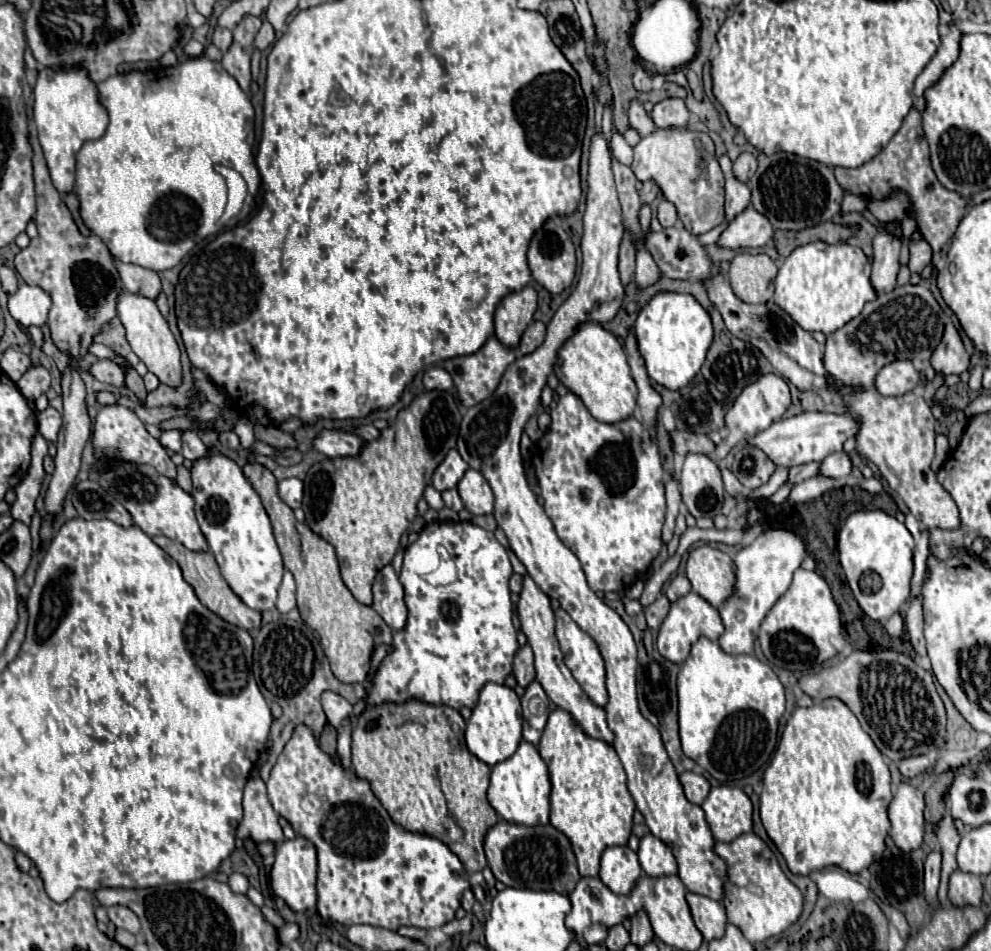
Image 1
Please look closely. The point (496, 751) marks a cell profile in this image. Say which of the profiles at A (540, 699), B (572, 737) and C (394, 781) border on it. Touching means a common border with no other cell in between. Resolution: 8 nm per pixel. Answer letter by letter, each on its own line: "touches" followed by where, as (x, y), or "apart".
A: touches (521, 718)
B: apart
C: touches (470, 750)

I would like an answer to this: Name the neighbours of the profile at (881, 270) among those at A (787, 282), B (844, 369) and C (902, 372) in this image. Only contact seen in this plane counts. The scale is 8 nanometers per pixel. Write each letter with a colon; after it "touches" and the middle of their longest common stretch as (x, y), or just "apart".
A: touches (870, 277)
B: touches (888, 291)
C: apart

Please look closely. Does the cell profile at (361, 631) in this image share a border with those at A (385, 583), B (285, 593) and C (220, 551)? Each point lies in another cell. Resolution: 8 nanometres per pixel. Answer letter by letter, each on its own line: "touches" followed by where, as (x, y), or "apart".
A: touches (382, 618)
B: touches (295, 587)
C: touches (267, 515)

